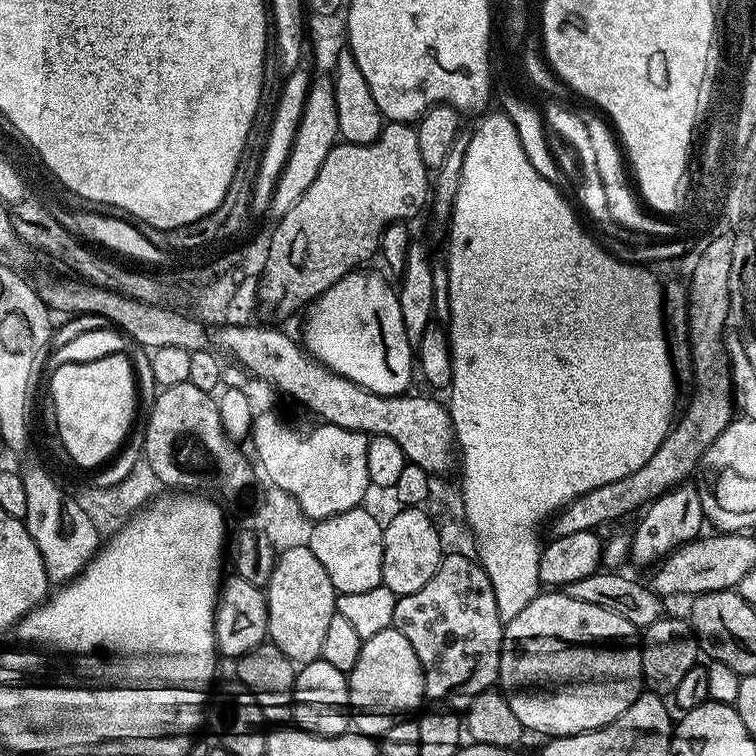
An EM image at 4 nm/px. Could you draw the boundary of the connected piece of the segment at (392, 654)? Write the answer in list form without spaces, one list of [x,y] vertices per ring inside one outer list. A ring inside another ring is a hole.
[[[387,628],[382,630],[382,634],[374,634],[374,638],[364,641],[358,663],[352,672],[347,673],[347,677],[349,705],[364,712],[357,720],[355,717],[355,731],[365,732],[373,738],[388,729],[389,718],[411,713],[408,712],[411,708],[419,709],[420,700],[425,699],[424,668],[418,662],[418,654],[414,654],[414,646],[406,642],[397,628]]]

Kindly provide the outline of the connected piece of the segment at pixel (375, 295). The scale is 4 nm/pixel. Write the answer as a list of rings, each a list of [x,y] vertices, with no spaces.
[[[355,270],[348,275],[344,276],[340,281],[334,282],[329,289],[326,289],[318,297],[318,302],[311,305],[310,311],[312,313],[308,316],[308,321],[304,324],[304,336],[302,335],[303,347],[308,349],[308,352],[315,358],[320,360],[330,370],[334,370],[342,378],[346,378],[350,382],[354,382],[358,386],[368,388],[374,394],[382,394],[383,396],[403,396],[409,391],[408,388],[412,384],[412,372],[414,376],[414,346],[408,341],[408,335],[406,334],[406,326],[402,322],[402,310],[398,306],[398,298],[396,297],[397,289],[392,288],[383,280],[380,276],[375,276],[372,272],[362,272],[366,270]]]

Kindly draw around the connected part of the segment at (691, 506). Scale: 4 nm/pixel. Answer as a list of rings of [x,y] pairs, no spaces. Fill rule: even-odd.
[[[688,482],[677,484],[675,488],[671,488],[643,509],[636,529],[631,529],[630,532],[632,537],[630,560],[633,565],[635,563],[659,565],[675,548],[680,548],[701,535],[700,527],[705,527],[706,521],[700,501],[700,489],[693,485],[691,488],[690,485]]]

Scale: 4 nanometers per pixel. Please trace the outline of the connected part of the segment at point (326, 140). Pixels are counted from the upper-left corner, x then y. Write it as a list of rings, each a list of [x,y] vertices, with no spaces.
[[[325,74],[311,81],[308,86],[308,96],[304,99],[304,109],[300,115],[300,125],[296,131],[296,137],[292,143],[292,149],[288,155],[286,166],[276,183],[276,189],[272,195],[270,209],[273,217],[282,217],[288,210],[293,209],[294,204],[302,198],[302,194],[314,183],[318,176],[318,170],[322,168],[326,156],[330,154],[340,140],[338,130],[338,106],[334,102],[334,86],[331,75]]]

